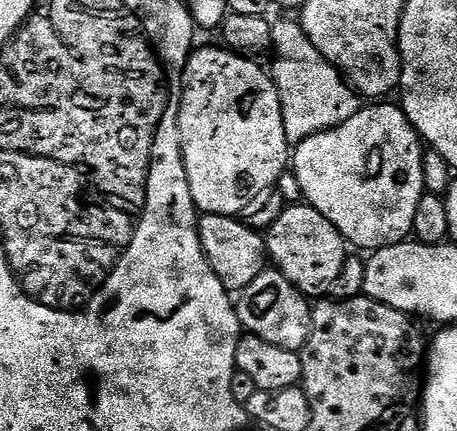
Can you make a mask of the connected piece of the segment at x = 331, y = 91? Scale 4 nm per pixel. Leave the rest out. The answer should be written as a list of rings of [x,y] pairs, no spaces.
[[[276,20],[271,30],[273,31],[273,62],[275,61],[273,80],[281,99],[281,115],[285,123],[285,135],[288,142],[304,141],[321,131],[329,131],[345,123],[347,119],[353,119],[353,115],[357,115],[361,108],[359,94],[351,88],[350,81],[336,69],[335,65],[329,63],[329,59],[325,59],[325,55],[321,55],[317,47],[313,47],[309,35],[305,35],[302,24],[298,20],[279,22]]]

